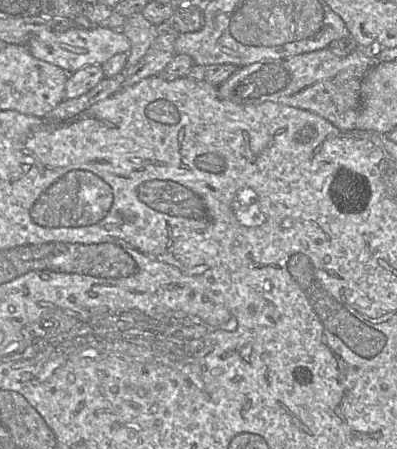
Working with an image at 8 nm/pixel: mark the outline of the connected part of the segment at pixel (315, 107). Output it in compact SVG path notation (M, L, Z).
M328 47L281 59L261 61L239 67L217 86L220 98L239 105L255 105L266 101L281 103L313 112L338 129L356 129L361 99L361 83L376 64L373 50L358 48L346 56L338 56Z

